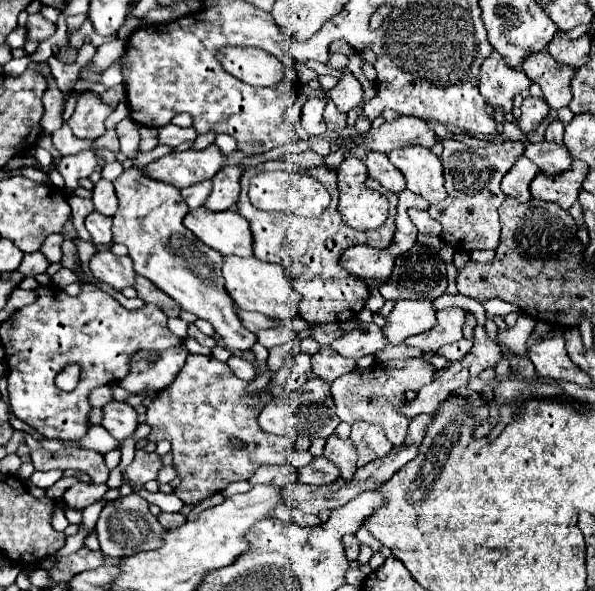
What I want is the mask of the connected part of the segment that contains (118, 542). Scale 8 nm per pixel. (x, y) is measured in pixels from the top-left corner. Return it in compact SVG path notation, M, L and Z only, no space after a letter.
M130 493L126 497L118 497L114 501L108 501L102 507L100 519L96 523L96 535L98 535L98 541L100 541L102 553L106 557L122 557L122 555L130 557L130 555L136 555L140 551L156 549L152 545L154 545L154 541L158 545L162 545L164 533L166 533L166 529L150 513L150 503L144 497L140 497L138 493Z

